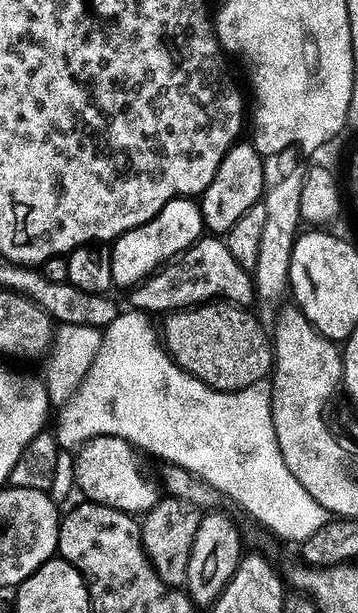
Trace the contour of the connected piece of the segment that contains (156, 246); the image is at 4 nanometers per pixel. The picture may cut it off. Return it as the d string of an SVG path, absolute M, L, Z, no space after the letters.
M175 199L170 201L170 205L166 205L166 209L162 209L162 213L158 213L158 217L154 217L154 221L126 233L121 239L115 240L111 244L110 258L113 284L117 288L119 286L125 287L125 289L136 287L143 279L149 279L155 271L159 271L160 268L166 266L171 259L178 258L182 252L190 249L199 239L205 238L205 235L204 218L200 212L199 202L196 199Z

